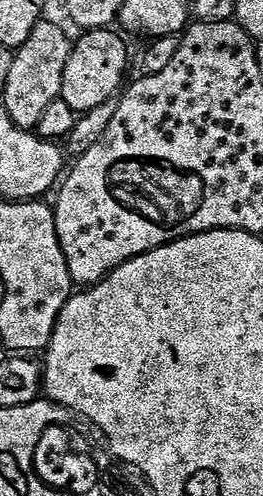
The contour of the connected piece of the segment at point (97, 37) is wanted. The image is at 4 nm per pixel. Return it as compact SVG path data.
M114 29L86 31L70 48L68 65L64 69L62 99L76 112L91 111L96 105L115 98L123 90L122 78L126 75L126 43Z

